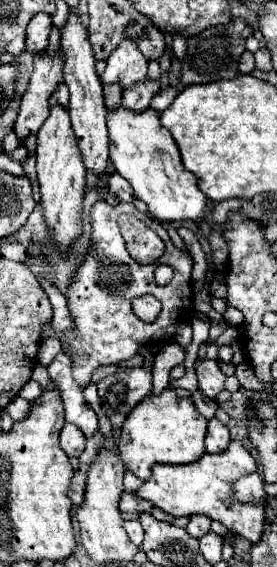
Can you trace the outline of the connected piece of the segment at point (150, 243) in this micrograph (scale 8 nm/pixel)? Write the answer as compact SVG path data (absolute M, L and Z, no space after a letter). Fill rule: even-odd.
M122 215L118 219L118 225L126 241L128 253L140 265L152 265L164 253L164 241L152 229L148 229L144 221L136 219L134 215Z

